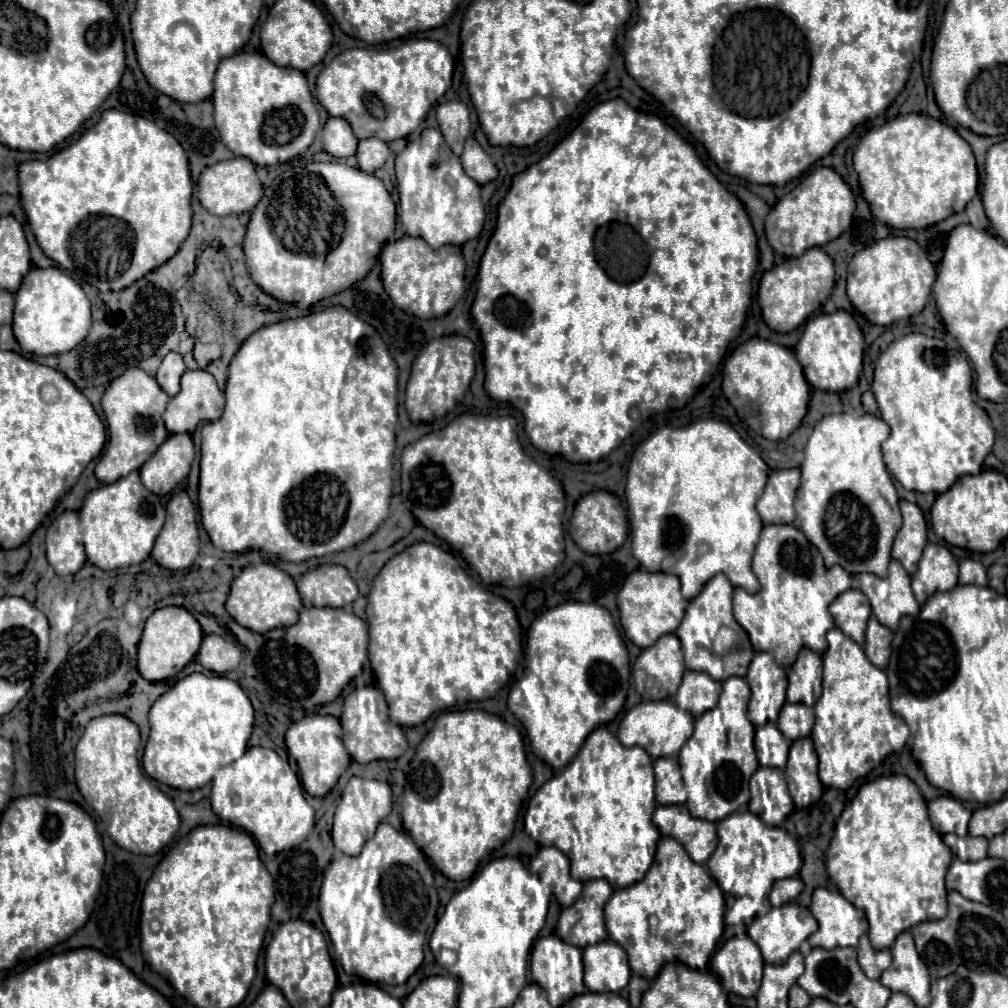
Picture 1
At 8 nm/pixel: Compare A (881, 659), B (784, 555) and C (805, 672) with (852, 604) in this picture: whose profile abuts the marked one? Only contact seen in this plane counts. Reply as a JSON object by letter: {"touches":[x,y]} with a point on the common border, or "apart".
{"A":{"touches":[864,630]},"B":{"touches":[832,601]},"C":"apart"}

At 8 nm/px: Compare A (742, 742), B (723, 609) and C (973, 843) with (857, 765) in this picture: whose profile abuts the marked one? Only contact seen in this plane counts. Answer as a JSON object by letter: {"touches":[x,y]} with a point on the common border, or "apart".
{"A":"apart","B":"apart","C":"apart"}

